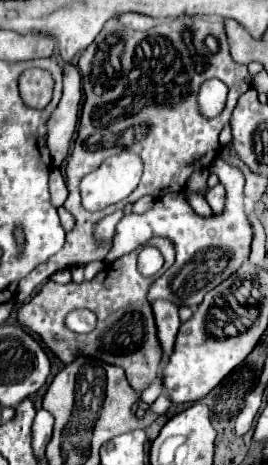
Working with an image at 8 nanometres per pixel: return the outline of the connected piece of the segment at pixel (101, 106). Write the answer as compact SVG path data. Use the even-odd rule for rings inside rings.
M118 16L110 18L104 30L98 34L96 42L88 46L80 56L78 68L84 82L86 100L78 126L78 138L66 164L66 186L70 194L64 202L64 208L74 216L76 224L72 232L66 234L66 244L62 250L32 270L28 278L20 280L16 294L18 302L30 298L32 292L56 270L70 268L80 262L88 264L92 260L104 260L108 248L98 248L92 234L94 224L100 218L122 210L128 202L136 202L146 194L152 198L162 198L168 192L182 192L186 180L194 170L210 166L220 148L220 130L230 122L230 114L238 98L252 84L248 68L236 64L230 58L224 24L220 20L208 20L204 16L168 18L166 24L156 24L148 32L168 42L156 42L154 38L128 38L128 30L120 26ZM210 78L220 78L230 90L226 108L216 118L202 116L196 102L200 86ZM120 152L134 152L144 160L144 176L140 180L140 186L128 200L118 202L102 212L84 210L78 192L82 176L96 170L108 156Z

